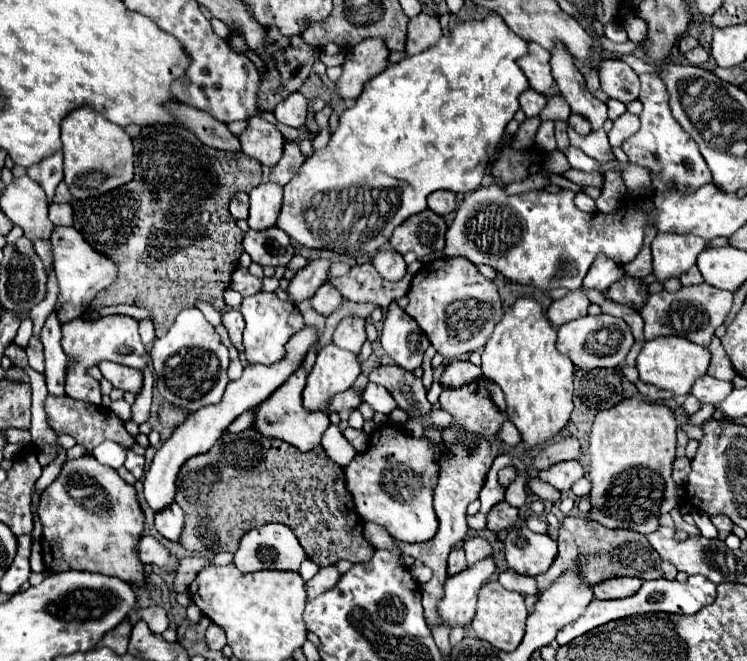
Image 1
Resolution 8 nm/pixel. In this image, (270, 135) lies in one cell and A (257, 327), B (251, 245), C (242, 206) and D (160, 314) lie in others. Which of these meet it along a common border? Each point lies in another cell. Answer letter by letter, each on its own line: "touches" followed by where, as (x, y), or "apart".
A: apart
B: apart
C: apart
D: touches (250, 157)

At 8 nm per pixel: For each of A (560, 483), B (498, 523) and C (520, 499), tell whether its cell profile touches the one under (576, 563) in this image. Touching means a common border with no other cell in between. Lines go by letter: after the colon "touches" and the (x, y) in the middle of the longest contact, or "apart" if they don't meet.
A: apart
B: apart
C: apart

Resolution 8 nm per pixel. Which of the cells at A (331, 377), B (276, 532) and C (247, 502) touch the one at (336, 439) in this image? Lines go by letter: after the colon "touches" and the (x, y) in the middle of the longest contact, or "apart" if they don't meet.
A: apart
B: apart
C: touches (330, 457)

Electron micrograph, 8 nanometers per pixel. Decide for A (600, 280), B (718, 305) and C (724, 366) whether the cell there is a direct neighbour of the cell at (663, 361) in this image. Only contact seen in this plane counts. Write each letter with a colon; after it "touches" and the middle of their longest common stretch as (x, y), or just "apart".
A: apart
B: touches (678, 336)
C: touches (709, 360)

